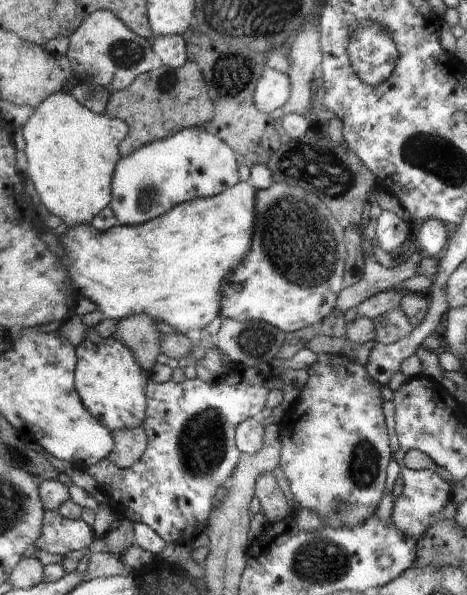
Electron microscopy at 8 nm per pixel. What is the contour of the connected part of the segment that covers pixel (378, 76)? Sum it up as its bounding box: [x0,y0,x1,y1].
[347,20,399,87]

